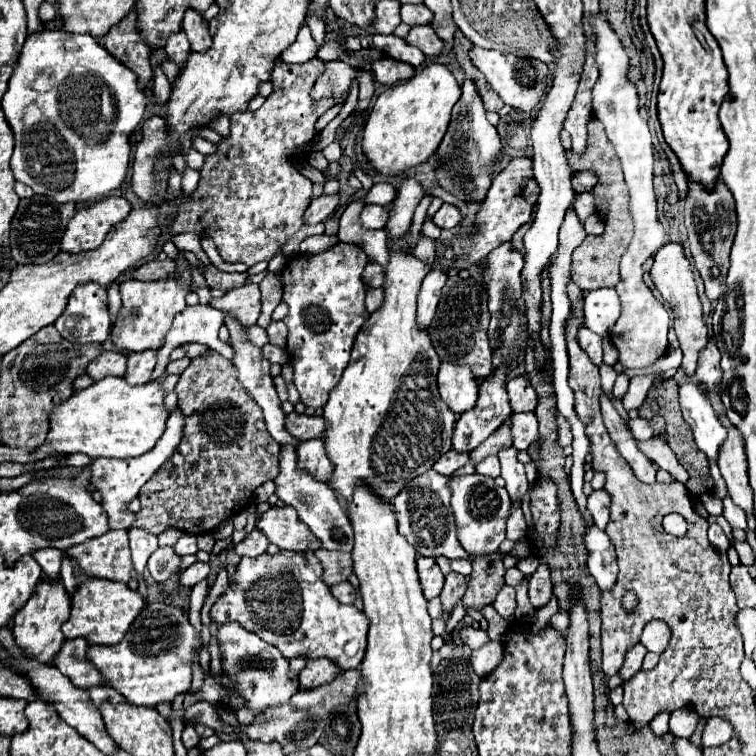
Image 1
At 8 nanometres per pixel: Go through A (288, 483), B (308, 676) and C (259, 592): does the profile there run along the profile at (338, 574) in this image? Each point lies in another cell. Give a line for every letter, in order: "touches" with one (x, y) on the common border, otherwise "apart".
A: touches (336, 550)
B: apart
C: touches (322, 569)

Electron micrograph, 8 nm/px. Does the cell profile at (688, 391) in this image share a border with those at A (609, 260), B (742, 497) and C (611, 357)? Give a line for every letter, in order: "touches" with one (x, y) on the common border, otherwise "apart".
A: apart
B: touches (724, 439)
C: apart

